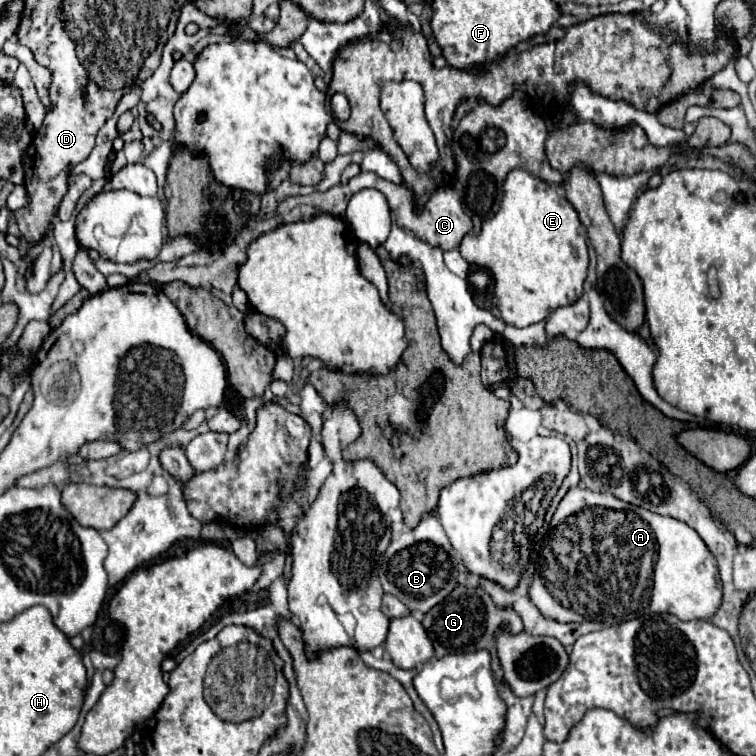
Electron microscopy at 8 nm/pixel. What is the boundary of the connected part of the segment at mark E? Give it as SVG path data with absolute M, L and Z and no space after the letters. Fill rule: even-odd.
M522 168L508 172L498 214L482 224L480 236L466 236L460 254L490 272L494 316L524 328L542 322L556 308L574 304L582 296L588 274L588 246L576 210L554 188Z

